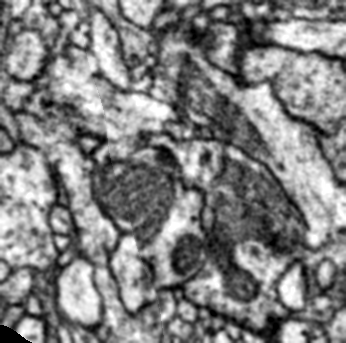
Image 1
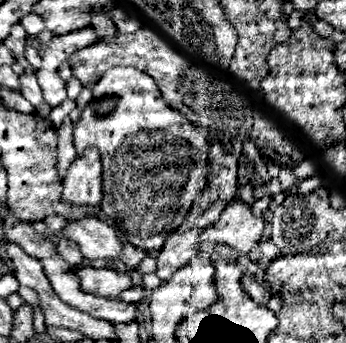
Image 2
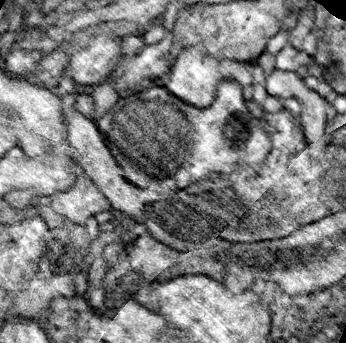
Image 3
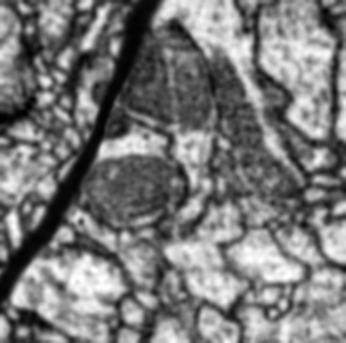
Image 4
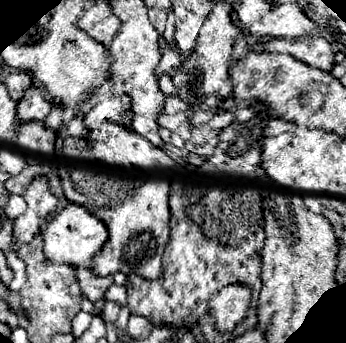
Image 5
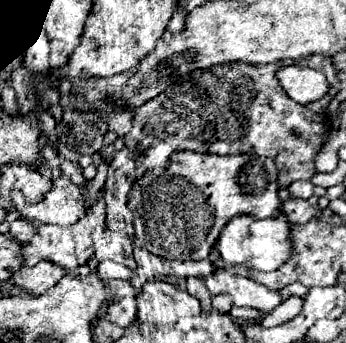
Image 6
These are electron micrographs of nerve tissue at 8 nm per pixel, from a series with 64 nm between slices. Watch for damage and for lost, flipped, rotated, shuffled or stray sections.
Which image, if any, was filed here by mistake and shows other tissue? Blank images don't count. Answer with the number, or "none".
none

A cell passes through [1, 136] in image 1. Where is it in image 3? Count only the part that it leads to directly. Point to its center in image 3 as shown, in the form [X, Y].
[49, 69]

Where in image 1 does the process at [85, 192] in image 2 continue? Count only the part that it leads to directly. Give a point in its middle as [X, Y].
[138, 282]

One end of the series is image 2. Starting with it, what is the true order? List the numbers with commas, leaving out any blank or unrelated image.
2, 3, 5, 6, 4, 1

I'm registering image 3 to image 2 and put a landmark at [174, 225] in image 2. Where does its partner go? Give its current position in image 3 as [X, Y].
[111, 145]

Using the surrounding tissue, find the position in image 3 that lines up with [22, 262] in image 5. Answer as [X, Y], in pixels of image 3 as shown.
[205, 16]

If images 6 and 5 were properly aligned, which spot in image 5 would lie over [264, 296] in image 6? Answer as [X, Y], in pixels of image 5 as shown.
[19, 244]

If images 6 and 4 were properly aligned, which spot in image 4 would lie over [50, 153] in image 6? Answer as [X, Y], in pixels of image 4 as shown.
[284, 214]

